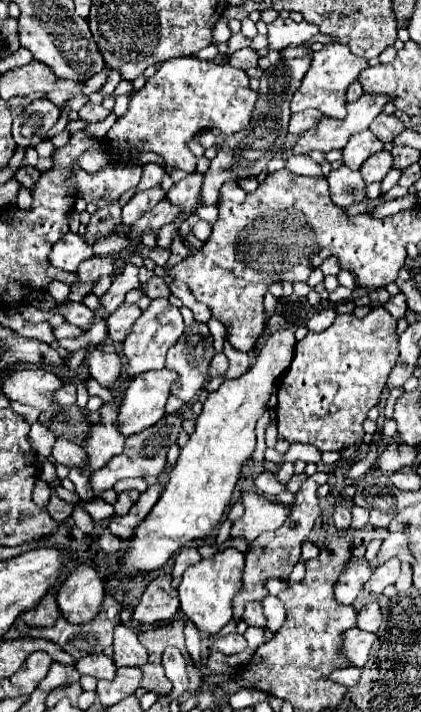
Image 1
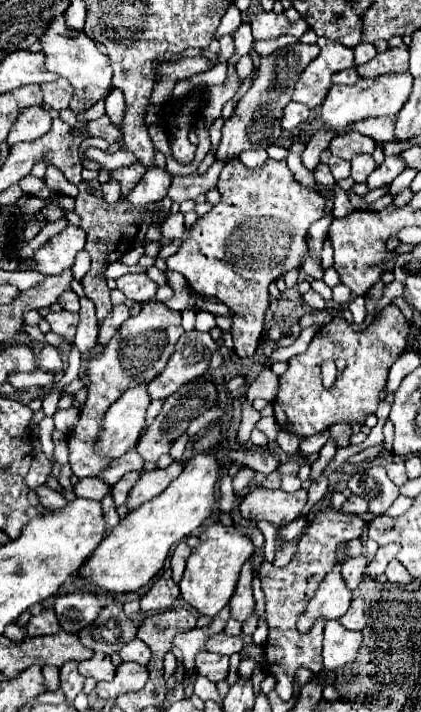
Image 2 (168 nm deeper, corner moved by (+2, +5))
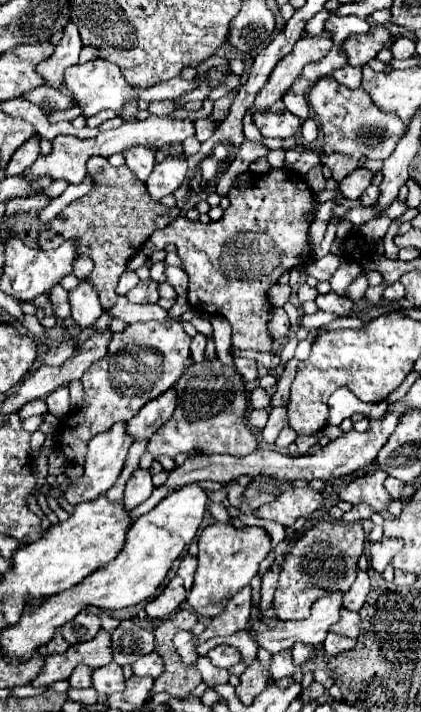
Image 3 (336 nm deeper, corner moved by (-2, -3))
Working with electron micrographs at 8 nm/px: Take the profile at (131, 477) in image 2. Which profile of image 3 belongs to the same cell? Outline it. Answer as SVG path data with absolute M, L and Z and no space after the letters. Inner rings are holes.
M136 470L132 474L132 478L126 484L126 492L124 492L124 508L132 510L138 504L142 504L144 500L148 500L148 496L152 494L154 484L152 484L152 476L148 470Z

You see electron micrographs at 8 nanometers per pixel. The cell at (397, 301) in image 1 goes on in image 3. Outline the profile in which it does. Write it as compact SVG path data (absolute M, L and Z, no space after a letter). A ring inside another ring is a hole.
M400 282L386 286L384 290L384 300L386 302L400 302L404 298L404 286Z

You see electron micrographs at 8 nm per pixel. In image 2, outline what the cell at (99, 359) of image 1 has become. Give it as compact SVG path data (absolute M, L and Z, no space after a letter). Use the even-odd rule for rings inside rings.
M80 296L80 312L78 312L78 330L74 344L80 348L84 356L88 356L96 348L98 338L98 320L96 320L96 308L88 296Z

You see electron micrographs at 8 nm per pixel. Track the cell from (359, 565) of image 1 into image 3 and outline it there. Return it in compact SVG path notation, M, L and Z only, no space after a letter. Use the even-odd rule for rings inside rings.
M332 592L318 598L312 606L312 614L306 620L280 622L276 628L268 628L262 620L250 620L248 630L256 628L256 644L276 654L292 648L294 642L304 642L312 646L320 646L332 624L340 620L342 610L342 592Z

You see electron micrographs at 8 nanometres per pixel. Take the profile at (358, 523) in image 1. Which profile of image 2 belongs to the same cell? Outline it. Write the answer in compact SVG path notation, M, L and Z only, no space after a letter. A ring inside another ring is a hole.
M350 496L342 506L342 512L350 512L350 514L362 514L366 510L368 510L368 502L360 496Z

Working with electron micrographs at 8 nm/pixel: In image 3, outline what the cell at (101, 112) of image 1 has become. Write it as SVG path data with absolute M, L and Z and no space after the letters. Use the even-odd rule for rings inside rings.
M132 146L128 150L124 150L124 158L126 158L126 166L140 178L146 180L154 168L154 152L150 148L144 146Z

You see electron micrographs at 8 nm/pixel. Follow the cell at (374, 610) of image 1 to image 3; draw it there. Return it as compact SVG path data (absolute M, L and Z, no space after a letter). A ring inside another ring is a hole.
M342 608L342 610L340 610L340 622L334 624L330 630L336 632L336 634L342 634L342 636L346 636L346 638L358 638L360 626L362 626L360 614Z

